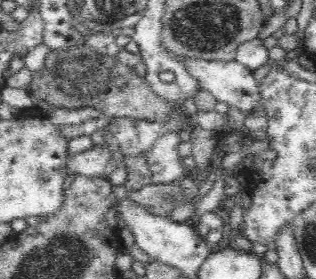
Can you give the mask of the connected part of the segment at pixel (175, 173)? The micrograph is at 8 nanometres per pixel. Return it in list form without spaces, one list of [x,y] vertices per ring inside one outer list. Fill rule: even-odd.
[[[169,131],[145,152],[153,184],[173,183],[175,179],[188,175],[183,158],[177,153],[181,142],[177,131]]]

